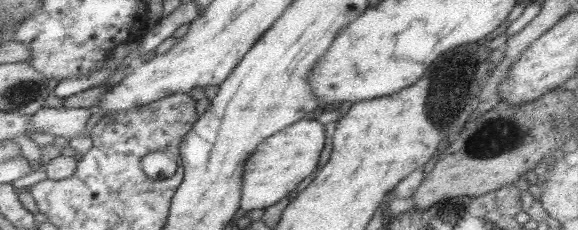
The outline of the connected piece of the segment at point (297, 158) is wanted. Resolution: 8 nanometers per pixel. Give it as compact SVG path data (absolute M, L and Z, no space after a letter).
M299 120L291 128L277 132L255 149L249 162L245 183L243 183L242 210L263 210L289 196L307 176L319 168L321 152L325 150L325 126L319 120Z

